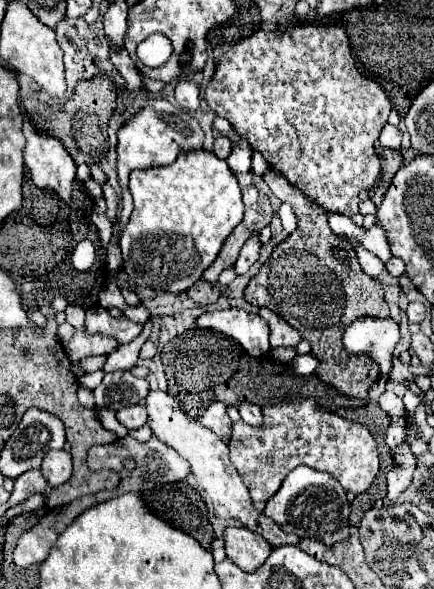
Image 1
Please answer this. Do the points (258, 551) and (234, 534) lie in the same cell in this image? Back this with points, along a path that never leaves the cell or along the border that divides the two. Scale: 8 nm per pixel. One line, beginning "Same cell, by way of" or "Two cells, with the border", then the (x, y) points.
Same cell, by way of (247, 536)

